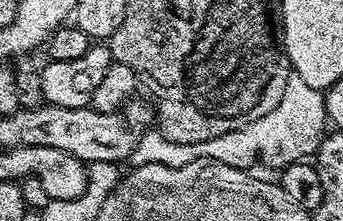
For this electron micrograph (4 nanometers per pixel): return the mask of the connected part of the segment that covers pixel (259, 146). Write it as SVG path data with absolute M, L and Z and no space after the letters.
M290 76L287 87L283 91L283 99L279 99L279 107L275 107L275 111L267 111L267 115L263 115L263 119L255 119L255 123L251 123L242 129L231 131L227 135L219 135L210 141L203 143L191 143L187 146L187 157L190 161L218 161L219 163L227 163L227 167L235 167L236 169L247 169L257 171L262 165L265 169L274 169L280 171L287 165L293 165L296 161L304 161L312 158L316 154L317 149L321 145L322 137L326 136L327 114L325 111L325 93L322 90L315 89L303 83L303 79L297 76Z

